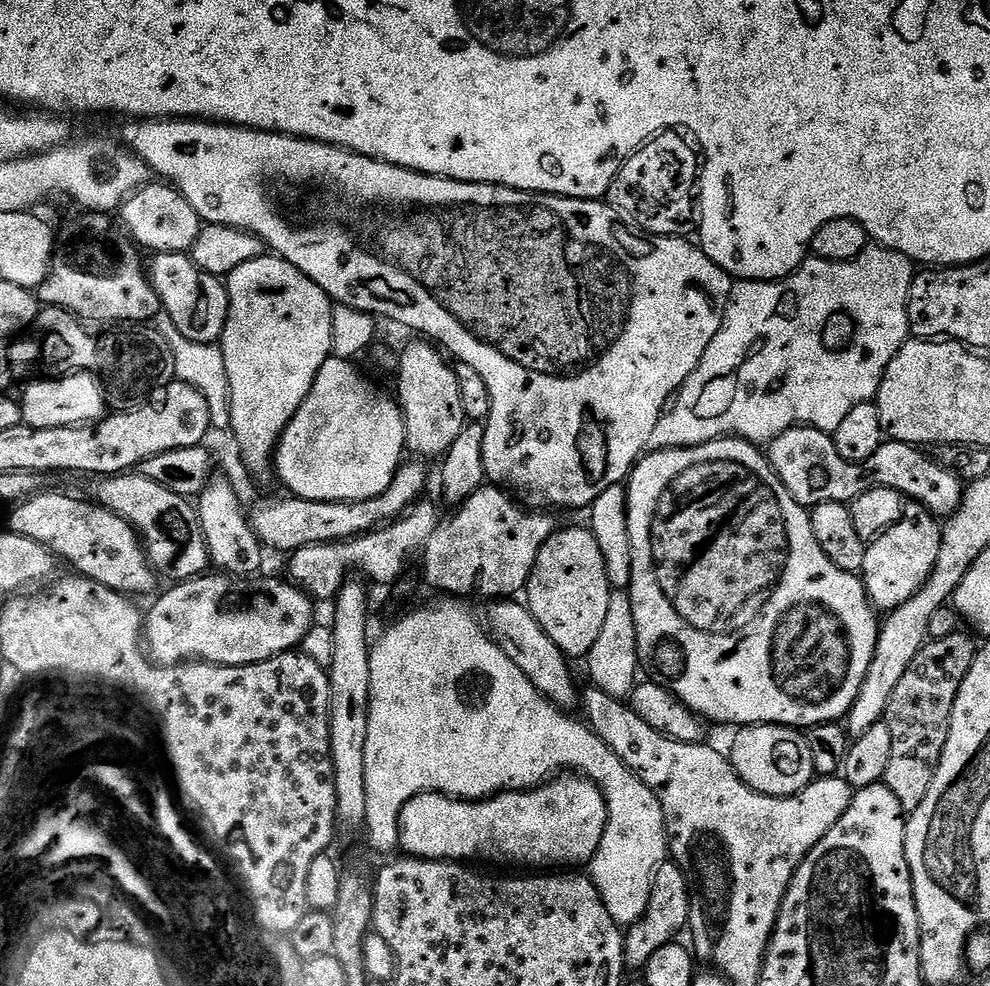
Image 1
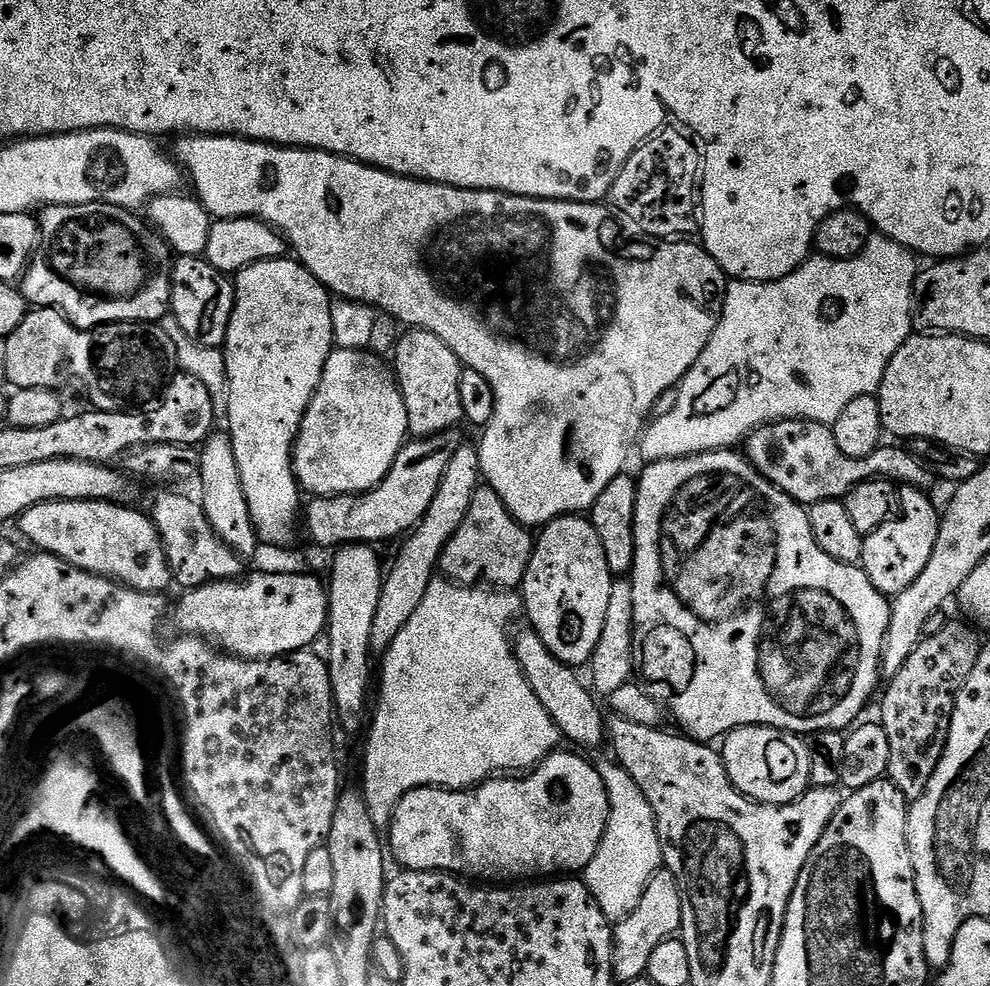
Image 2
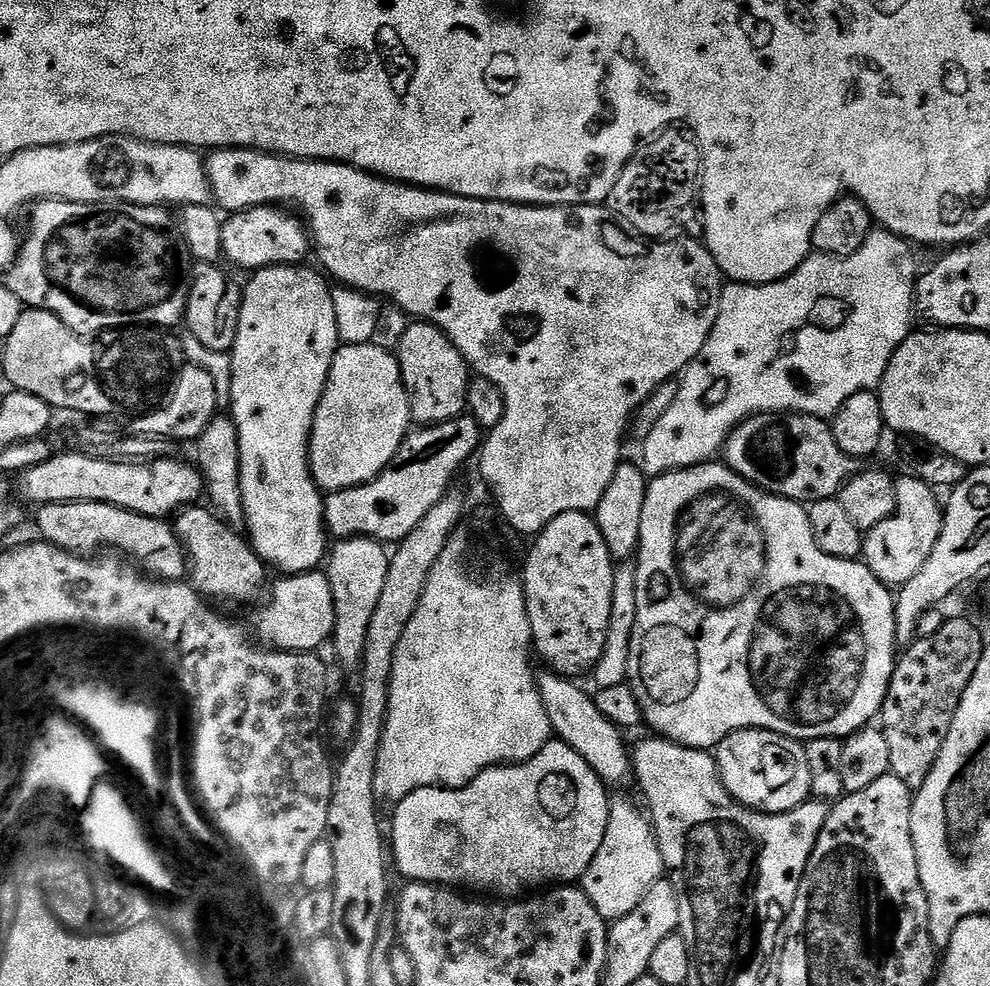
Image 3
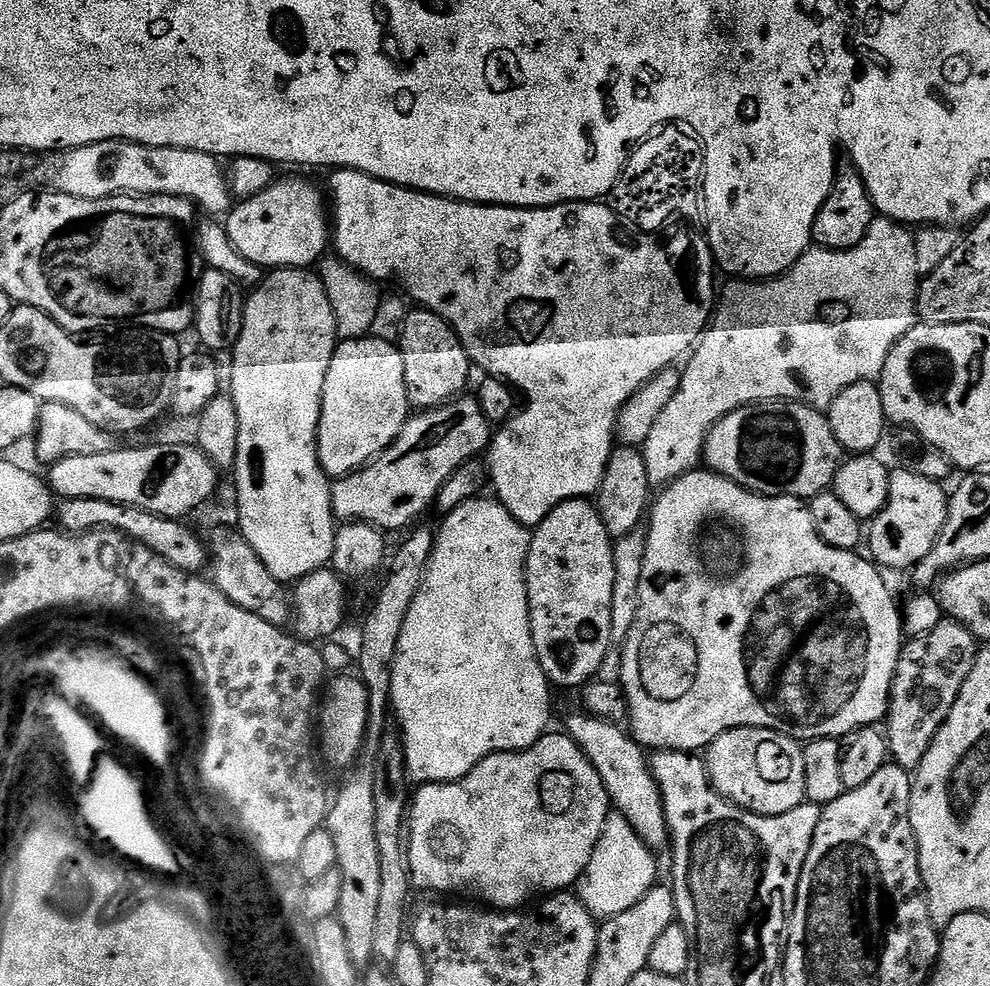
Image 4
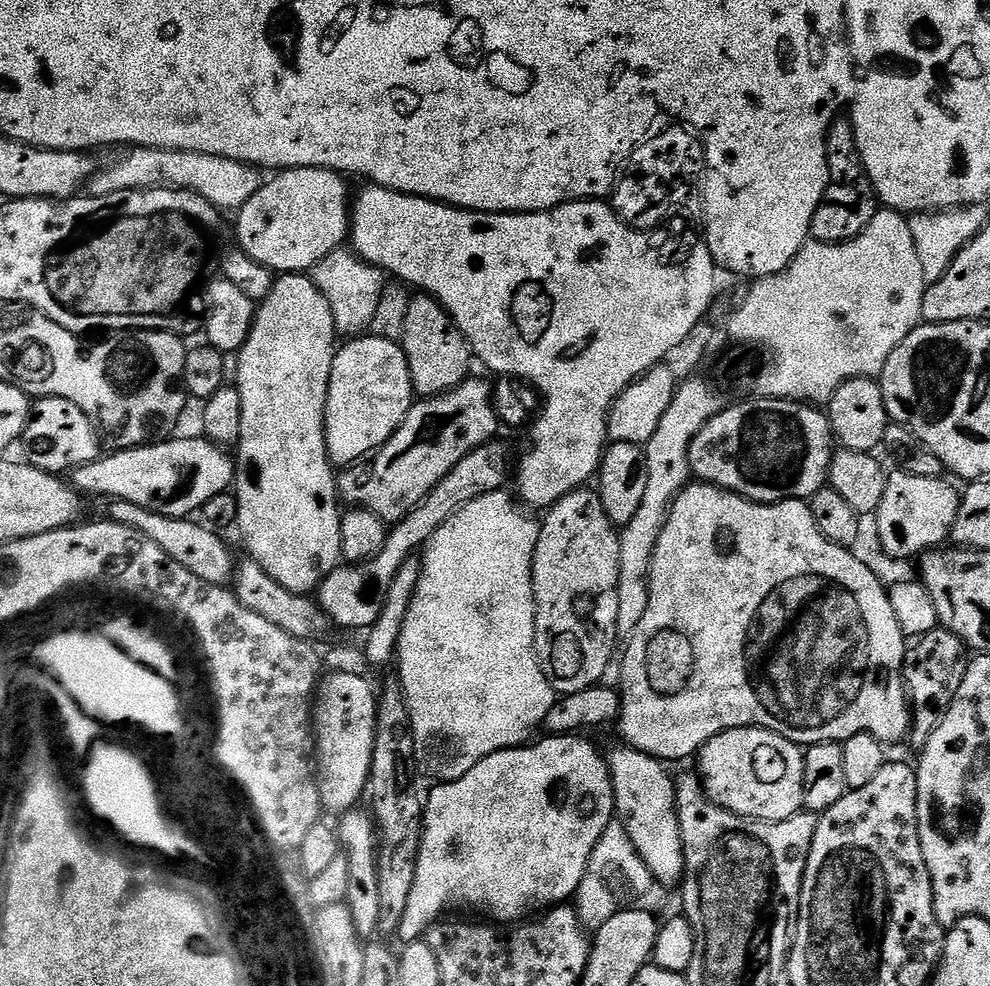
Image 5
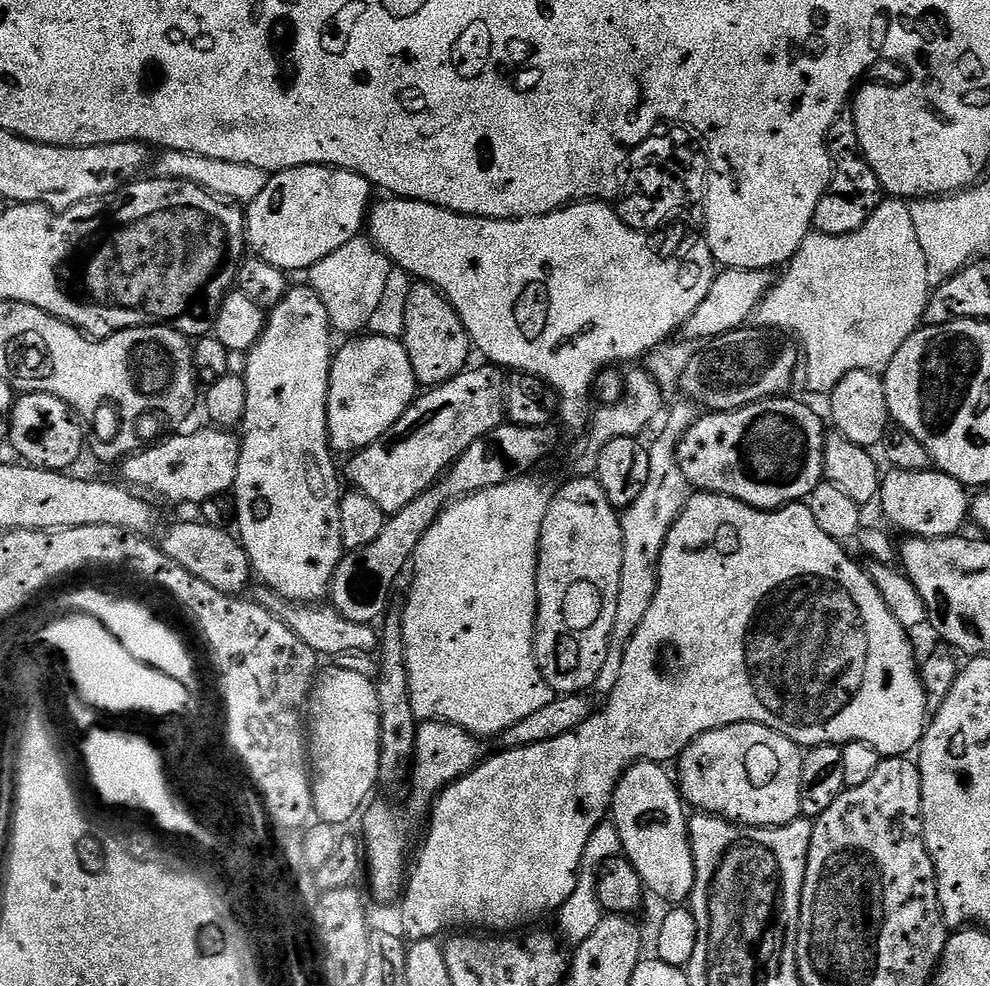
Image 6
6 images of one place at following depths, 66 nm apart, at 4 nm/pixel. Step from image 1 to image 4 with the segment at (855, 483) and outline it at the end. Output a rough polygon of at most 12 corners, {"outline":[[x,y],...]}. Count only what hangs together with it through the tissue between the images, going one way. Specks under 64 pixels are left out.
{"outline":[[821,409],[726,414],[702,460],[760,496],[831,489],[842,449]]}

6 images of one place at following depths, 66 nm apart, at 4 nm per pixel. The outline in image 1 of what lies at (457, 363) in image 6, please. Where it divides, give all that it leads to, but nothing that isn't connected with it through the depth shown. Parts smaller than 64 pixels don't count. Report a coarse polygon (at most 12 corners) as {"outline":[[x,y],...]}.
{"outline":[[416,338],[398,356],[413,457],[443,457],[466,423],[456,371]]}

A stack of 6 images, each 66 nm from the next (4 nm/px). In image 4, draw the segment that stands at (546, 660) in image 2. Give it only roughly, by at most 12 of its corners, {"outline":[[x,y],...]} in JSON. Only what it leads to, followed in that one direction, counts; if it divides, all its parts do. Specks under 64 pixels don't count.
{"outline":[[562,725],[648,848],[670,837],[650,760],[621,725]]}

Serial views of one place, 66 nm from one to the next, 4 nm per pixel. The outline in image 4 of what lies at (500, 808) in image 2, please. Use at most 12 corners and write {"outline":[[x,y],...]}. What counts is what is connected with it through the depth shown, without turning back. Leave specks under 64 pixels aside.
{"outline":[[549,731],[408,805],[417,889],[571,889],[608,791]]}

